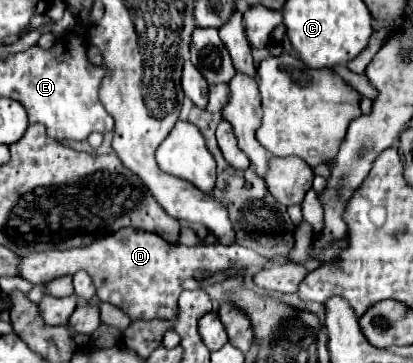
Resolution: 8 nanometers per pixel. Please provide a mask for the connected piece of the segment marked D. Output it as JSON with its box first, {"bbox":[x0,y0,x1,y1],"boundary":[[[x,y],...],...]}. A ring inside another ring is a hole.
{"bbox":[20,228,268,320],"boundary":[[[122,228],[86,248],[48,250],[24,256],[20,262],[20,276],[32,284],[44,284],[54,278],[84,270],[90,274],[98,290],[98,298],[102,302],[114,304],[132,320],[174,320],[174,316],[178,316],[178,296],[182,292],[182,280],[194,278],[194,272],[214,274],[228,268],[264,268],[266,264],[268,258],[240,244],[182,246],[170,244],[154,232]]]}

